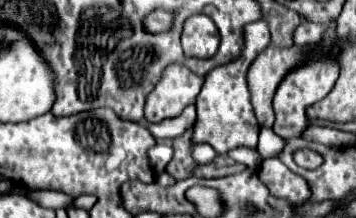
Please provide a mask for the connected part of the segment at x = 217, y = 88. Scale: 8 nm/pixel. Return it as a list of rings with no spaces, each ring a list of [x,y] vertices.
[[[267,21],[249,23],[245,27],[245,51],[233,63],[221,65],[205,75],[203,89],[197,97],[197,123],[193,127],[193,143],[209,143],[217,153],[225,155],[237,147],[257,147],[259,137],[259,123],[253,115],[253,107],[249,103],[249,89],[247,89],[247,69],[255,61],[255,57],[271,45],[269,25]]]

